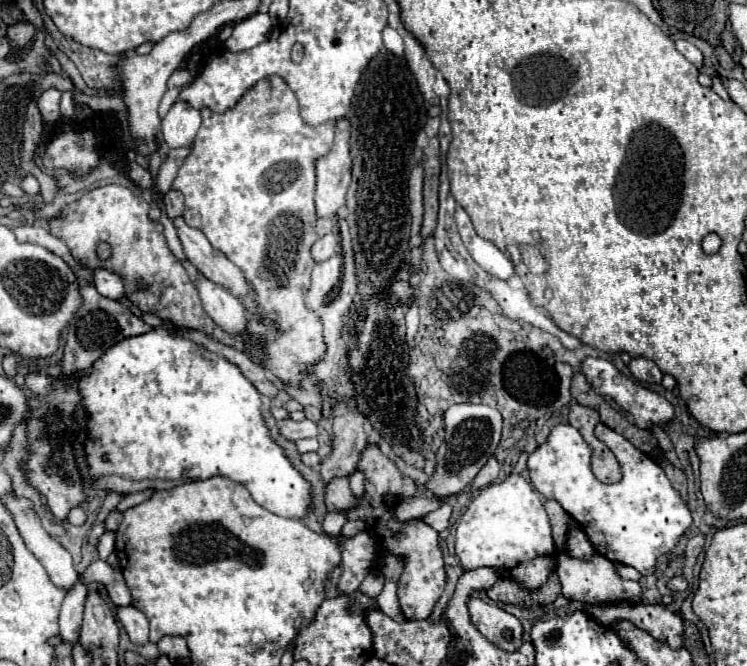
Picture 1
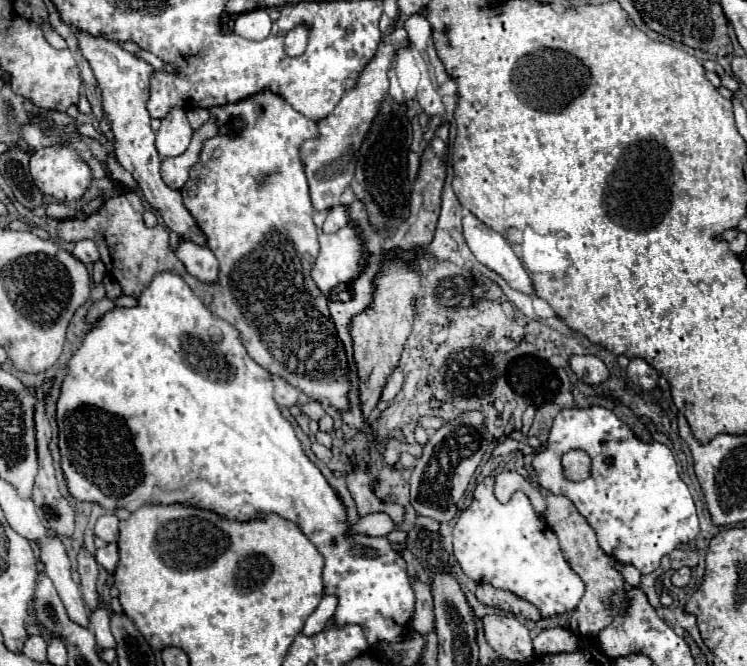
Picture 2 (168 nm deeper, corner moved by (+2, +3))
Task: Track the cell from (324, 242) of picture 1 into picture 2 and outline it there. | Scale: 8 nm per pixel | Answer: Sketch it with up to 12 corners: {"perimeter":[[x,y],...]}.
{"perimeter":[[347,208],[329,210],[323,224],[325,234],[333,234],[349,224]]}

